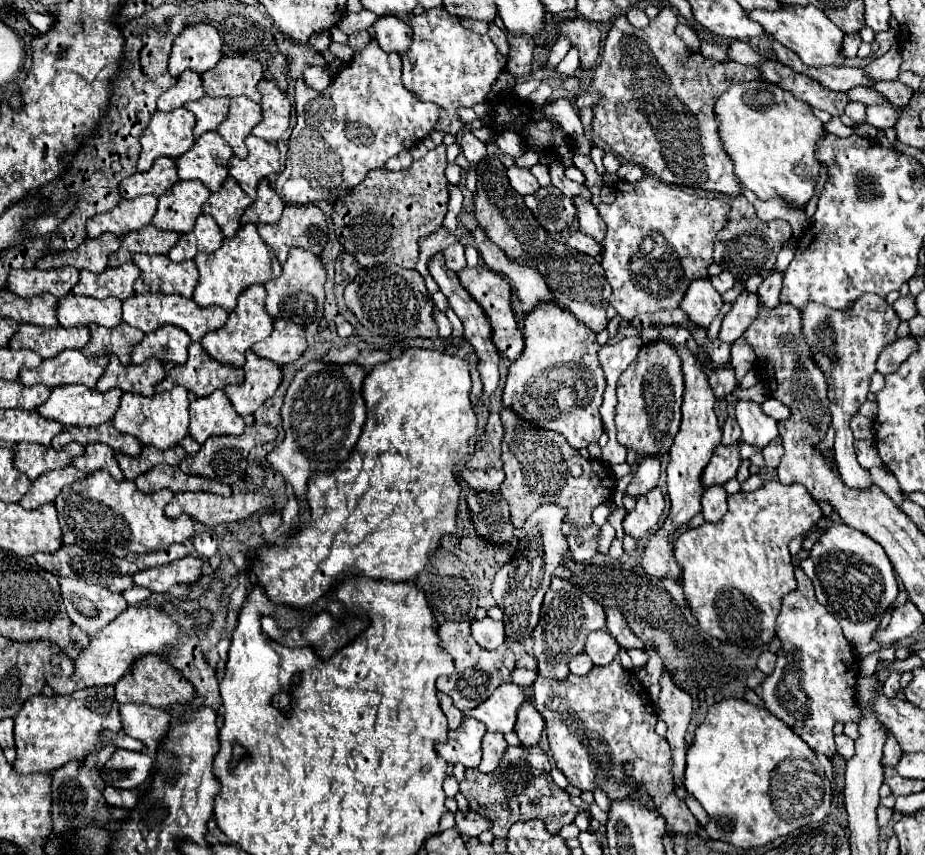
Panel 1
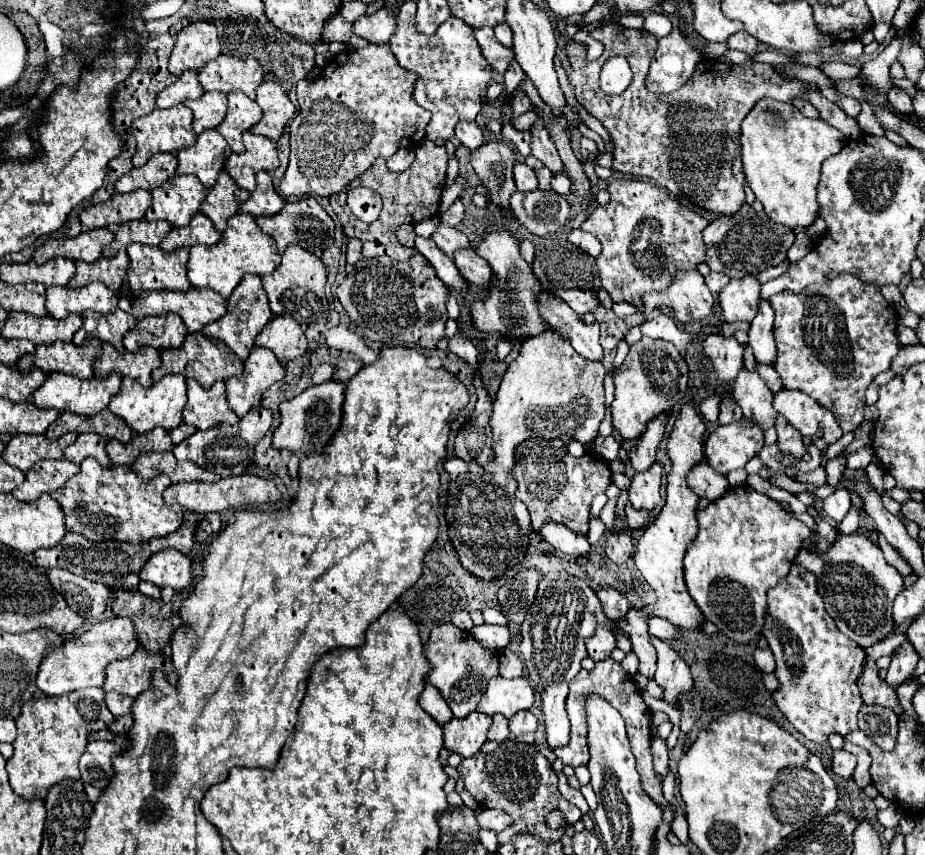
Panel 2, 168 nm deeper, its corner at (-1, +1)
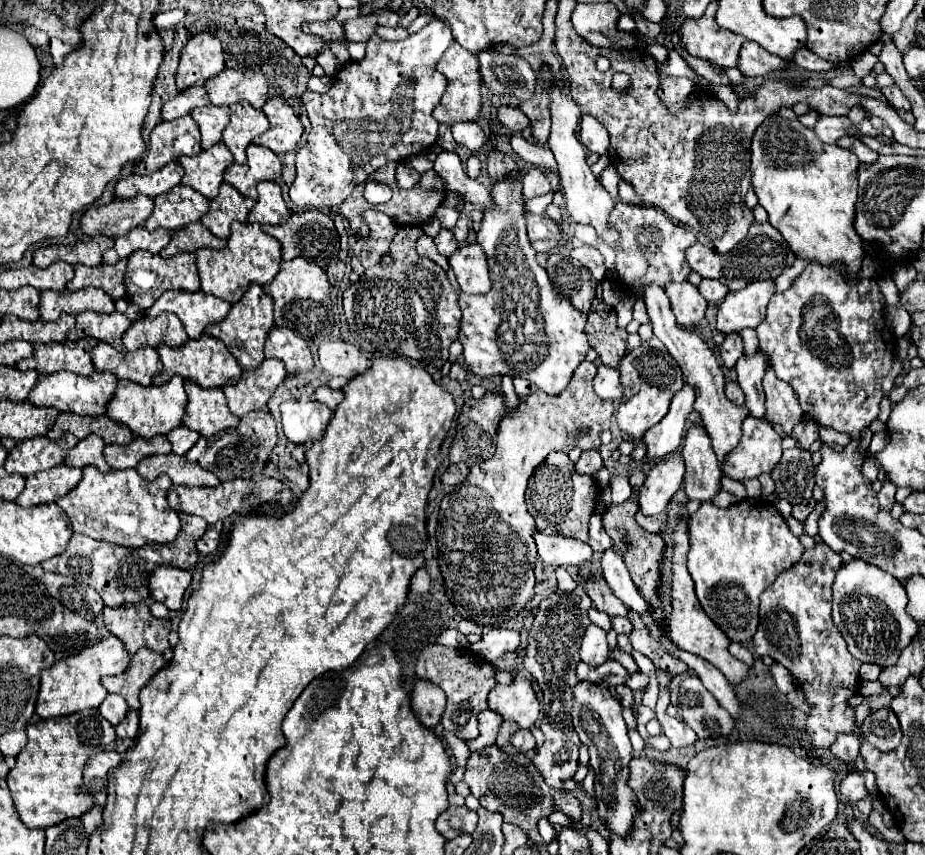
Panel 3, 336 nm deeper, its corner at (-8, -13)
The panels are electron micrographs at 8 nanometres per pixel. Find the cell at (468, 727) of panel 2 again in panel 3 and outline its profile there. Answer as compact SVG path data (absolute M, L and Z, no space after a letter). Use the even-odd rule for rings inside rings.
M487 709L481 711L481 715L479 715L479 737L475 741L467 741L469 751L481 753L485 747L495 745L499 725L501 725L501 717L497 713L487 711Z

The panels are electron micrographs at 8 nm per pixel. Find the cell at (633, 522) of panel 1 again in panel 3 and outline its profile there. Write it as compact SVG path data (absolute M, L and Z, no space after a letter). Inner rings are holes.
M681 455L655 463L639 489L639 509L643 515L659 515L665 509L673 493L683 483L683 473L685 463Z

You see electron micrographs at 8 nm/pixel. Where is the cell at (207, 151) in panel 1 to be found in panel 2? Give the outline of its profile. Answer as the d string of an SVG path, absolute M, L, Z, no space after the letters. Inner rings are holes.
M208 129L202 135L198 135L192 147L178 151L176 173L196 175L204 187L212 187L230 153L232 151L226 139L216 129Z

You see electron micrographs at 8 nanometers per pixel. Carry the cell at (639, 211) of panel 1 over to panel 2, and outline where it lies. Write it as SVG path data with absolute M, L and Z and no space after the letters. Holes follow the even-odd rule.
M616 177L608 183L608 193L610 193L610 203L596 207L588 215L588 219L582 223L582 229L596 235L602 243L602 253L596 259L596 265L602 279L602 287L610 293L612 301L628 301L636 305L638 311L642 311L640 297L644 293L666 289L676 271L696 269L696 265L704 261L702 231L708 225L708 219L680 205L676 199L672 199L668 193L664 193L656 185L638 181L638 179Z

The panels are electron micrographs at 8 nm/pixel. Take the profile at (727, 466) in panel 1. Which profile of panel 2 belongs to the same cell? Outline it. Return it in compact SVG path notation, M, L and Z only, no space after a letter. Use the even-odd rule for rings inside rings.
M750 421L716 427L708 439L704 455L712 469L726 475L732 469L742 469L764 447L764 431Z

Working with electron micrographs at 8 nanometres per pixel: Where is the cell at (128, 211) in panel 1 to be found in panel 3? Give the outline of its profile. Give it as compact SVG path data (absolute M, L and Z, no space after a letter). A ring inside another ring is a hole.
M137 195L137 199L119 201L115 199L109 205L97 207L91 205L83 217L81 217L81 229L89 237L107 235L107 237L119 237L127 231L133 231L151 217L153 213L153 199L147 195Z

